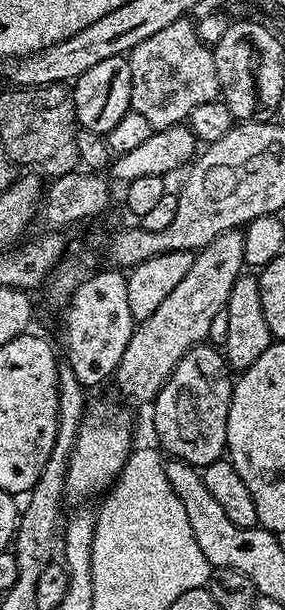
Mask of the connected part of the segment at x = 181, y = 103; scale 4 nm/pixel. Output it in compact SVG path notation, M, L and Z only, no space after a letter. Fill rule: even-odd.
M179 18L169 28L149 36L149 40L141 40L131 49L127 63L133 76L131 108L149 120L152 131L186 123L197 104L220 97L212 47L199 39L195 22L187 18Z

